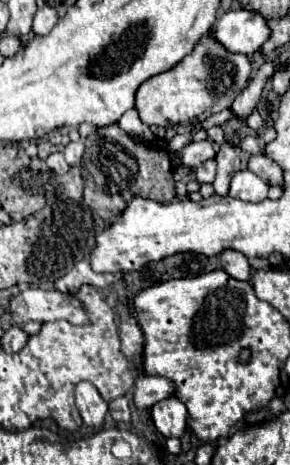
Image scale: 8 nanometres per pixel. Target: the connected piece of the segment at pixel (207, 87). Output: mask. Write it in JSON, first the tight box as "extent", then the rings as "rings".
{"extent":[136,34,250,126],"rings":[[[206,34],[194,48],[190,56],[186,56],[180,64],[176,64],[172,70],[158,74],[150,80],[146,80],[138,92],[136,92],[136,110],[140,114],[140,120],[148,126],[168,126],[168,124],[194,124],[198,120],[206,120],[212,114],[218,114],[232,106],[234,98],[244,90],[244,86],[250,80],[250,60],[244,54],[230,54],[224,50],[210,34]]]}

